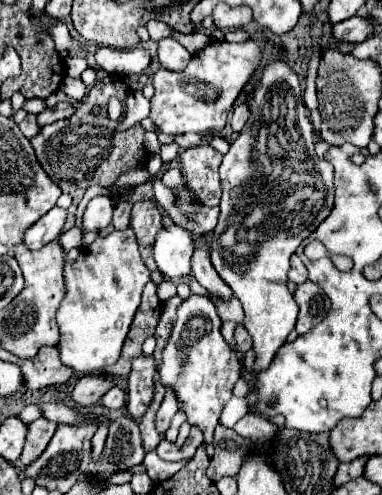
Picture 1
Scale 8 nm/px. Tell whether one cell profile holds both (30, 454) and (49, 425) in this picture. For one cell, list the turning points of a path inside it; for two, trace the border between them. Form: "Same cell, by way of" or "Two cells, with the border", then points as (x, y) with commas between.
Same cell, by way of (47, 436)

